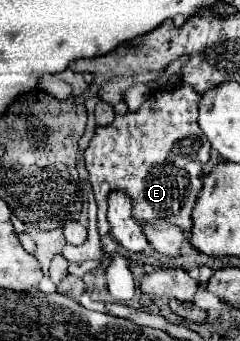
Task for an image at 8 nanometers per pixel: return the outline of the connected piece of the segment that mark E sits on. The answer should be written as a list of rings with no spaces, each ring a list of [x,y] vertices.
[[[192,87],[178,89],[154,89],[150,91],[146,103],[138,111],[128,111],[126,115],[116,115],[106,127],[96,127],[96,133],[84,153],[86,169],[90,173],[90,183],[94,187],[98,203],[98,227],[100,235],[108,233],[106,221],[106,197],[114,189],[124,189],[134,199],[134,219],[138,223],[158,223],[166,221],[182,231],[192,227],[192,209],[196,205],[198,193],[202,189],[202,165],[210,159],[210,141],[198,125],[198,103],[202,95],[194,93]]]

